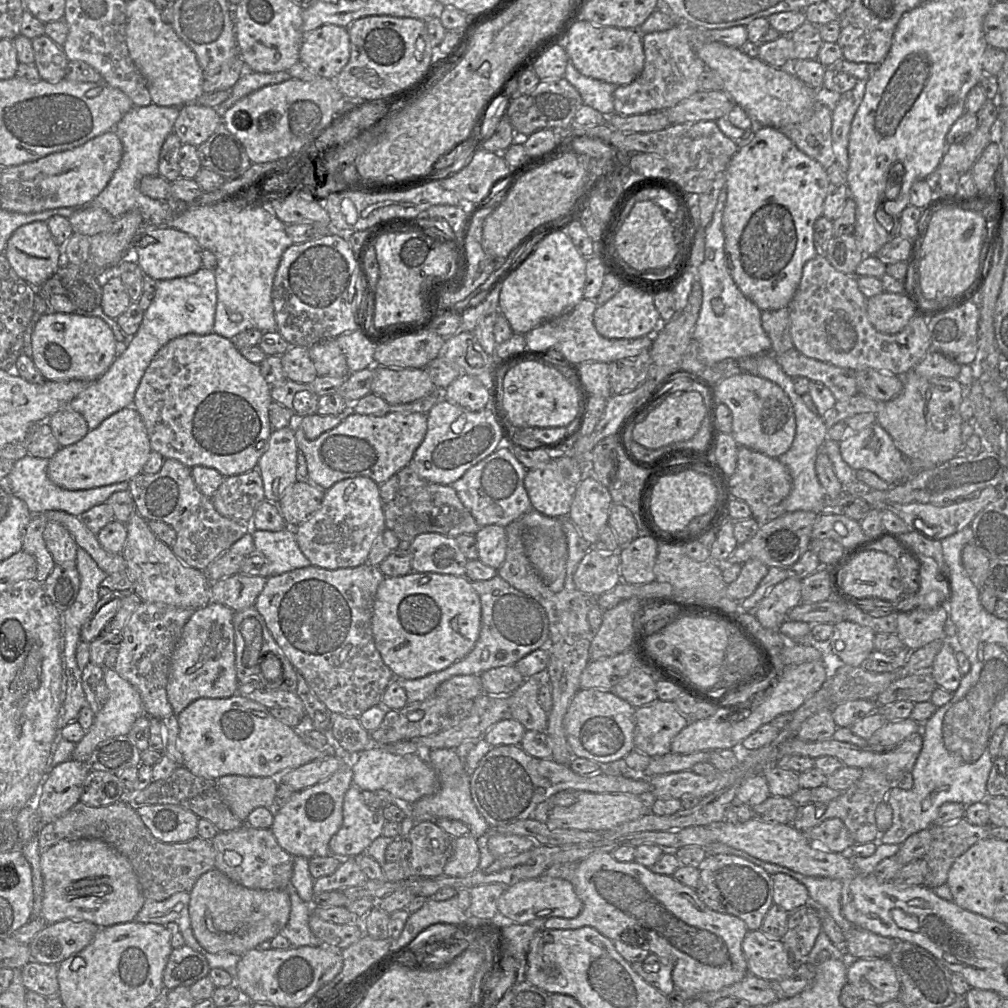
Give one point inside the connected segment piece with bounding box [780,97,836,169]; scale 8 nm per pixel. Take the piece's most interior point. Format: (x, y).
(812, 135)

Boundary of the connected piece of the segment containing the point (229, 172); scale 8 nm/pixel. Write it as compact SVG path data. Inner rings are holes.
M223 123L197 147L197 154L202 168L225 179L241 176L252 165L243 145Z

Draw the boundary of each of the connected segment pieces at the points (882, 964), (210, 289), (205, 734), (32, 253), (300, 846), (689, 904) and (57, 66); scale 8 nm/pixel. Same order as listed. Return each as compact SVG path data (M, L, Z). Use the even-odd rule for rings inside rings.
M887 958L849 959L847 964L847 983L851 984L863 999L881 1006L898 999L900 983L893 965Z
M201 268L192 275L169 280L157 281L153 300L146 311L138 331L125 339L117 341L117 356L110 368L97 380L90 382L78 396L70 402L70 408L80 413L86 420L88 428L97 428L105 419L114 413L134 405L134 397L140 381L157 352L170 340L189 333L206 335L213 332L217 305L217 287L215 273Z
M235 694L229 698L199 698L195 701L193 701L192 703L190 703L183 711L181 711L178 715L178 725L179 725L179 749L182 752L183 755L183 766L185 768L187 768L190 772L192 772L194 775L198 776L198 777L203 777L205 779L213 779L213 780L217 780L218 778L225 776L225 775L241 775L241 776L251 776L251 777L279 777L281 774L283 774L284 772L288 771L288 770L293 770L296 769L304 764L307 764L309 762L312 762L314 760L317 759L321 759L324 756L328 756L328 755L337 755L337 754L327 754L327 752L320 752L319 750L311 747L310 745L306 744L301 737L300 734L300 730L294 729L290 726L288 726L287 724L283 723L282 721L276 719L271 713L270 710L268 708L266 708L264 705L255 702L253 700L250 700L246 697L243 697L239 694Z
M47 222L25 224L10 236L4 254L15 273L33 287L40 287L63 262L63 249L54 240Z
M347 762L328 779L295 791L282 807L274 809L273 823L269 829L283 850L293 857L307 859L331 855L329 841L342 825L344 795L353 785L352 778L351 766Z
M598 852L577 863L569 881L582 902L582 910L575 918L547 919L544 924L546 929L578 929L589 926L611 941L622 941L629 946L647 950L671 968L676 992L684 994L687 999L718 991L741 981L748 974L742 951L742 941L749 931L745 922L710 909L700 900L695 889L681 884L673 876L654 873L635 861L619 862L611 853Z
M46 35L36 37L31 42L34 51L34 64L40 79L49 83L61 81L69 62L62 47Z

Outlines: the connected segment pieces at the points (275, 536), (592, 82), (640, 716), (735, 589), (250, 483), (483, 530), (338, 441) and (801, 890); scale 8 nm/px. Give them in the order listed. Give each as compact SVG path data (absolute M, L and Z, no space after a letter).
M286 527L281 531L251 529L233 543L230 550L249 556L254 552L261 553L271 565L271 575L281 575L311 565L300 550L295 529Z
M569 57L563 77L580 93L583 104L598 110L606 117L615 113L613 93L617 85L582 75Z
M657 699L634 712L634 746L650 756L670 752L674 737L689 724L674 702Z
M750 559L742 565L738 578L727 585L727 594L734 601L742 602L751 596L768 573L768 567L758 559Z
M259 470L224 477L210 499L222 516L238 523L251 523L256 507L265 500Z
M487 525L480 527L475 534L479 560L496 570L506 558L507 535L505 527Z
M348 410L348 416L333 429L322 433L315 440L308 440L299 421L294 419L292 426L298 449L304 454L309 482L314 482L328 490L339 481L355 477L369 477L378 485L384 484L393 475L406 467L413 459L427 432L427 414L399 412L385 415L362 415Z
M776 873L771 875L771 879L773 903L784 911L791 913L811 903L806 887L793 877L784 873Z

